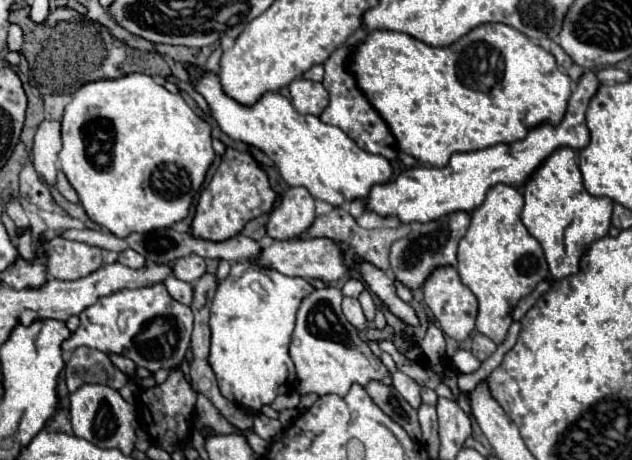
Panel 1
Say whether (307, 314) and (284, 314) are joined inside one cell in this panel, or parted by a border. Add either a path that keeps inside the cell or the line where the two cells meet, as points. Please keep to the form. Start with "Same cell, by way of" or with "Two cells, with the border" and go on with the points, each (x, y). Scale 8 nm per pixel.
Two cells, with the border (295, 389), (295, 386), (298, 385), (298, 380), (294, 362), (289, 356), (291, 336), (301, 300), (313, 292), (316, 287)

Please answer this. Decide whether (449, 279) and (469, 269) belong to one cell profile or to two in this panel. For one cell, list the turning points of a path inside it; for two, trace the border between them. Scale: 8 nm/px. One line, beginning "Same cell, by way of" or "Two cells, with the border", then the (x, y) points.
Two cells, with the border (456, 267), (459, 276), (461, 277), (461, 280), (471, 289), (471, 292), (475, 294), (478, 300), (478, 314), (477, 319), (475, 320), (475, 332)

